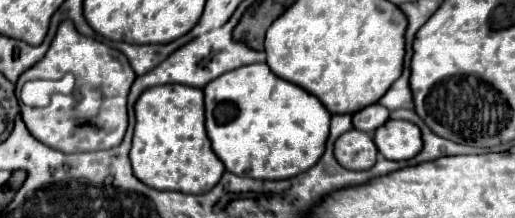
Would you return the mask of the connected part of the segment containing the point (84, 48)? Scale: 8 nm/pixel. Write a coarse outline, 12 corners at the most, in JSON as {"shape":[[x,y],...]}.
{"shape":[[64,19],[30,79],[74,73],[70,95],[24,107],[64,153],[120,145],[136,79],[120,51]]}

